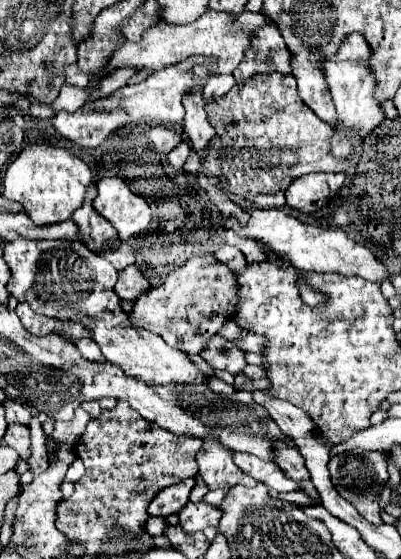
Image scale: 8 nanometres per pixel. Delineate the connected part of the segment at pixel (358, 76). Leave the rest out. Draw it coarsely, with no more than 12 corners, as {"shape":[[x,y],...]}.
{"shape":[[368,43],[322,63],[336,105],[332,155],[348,159],[384,121]]}

